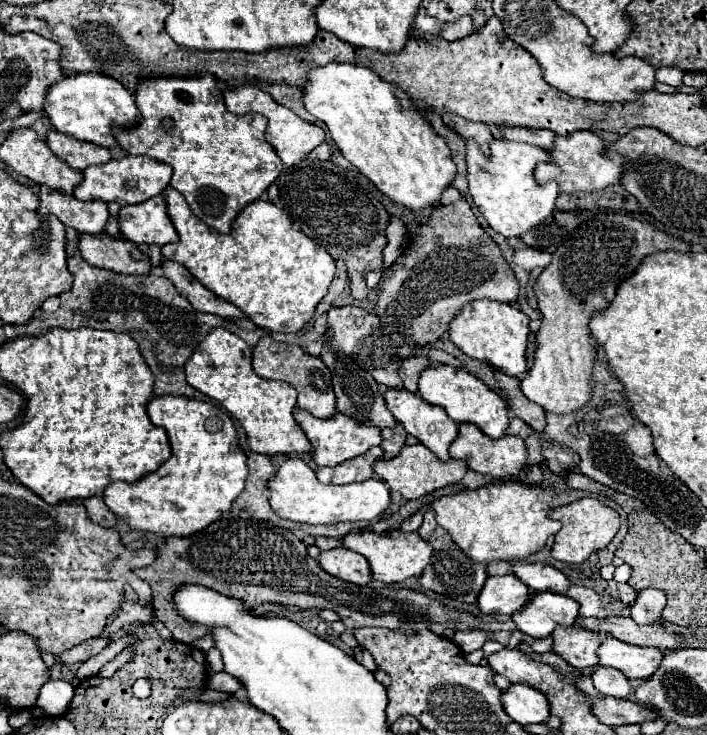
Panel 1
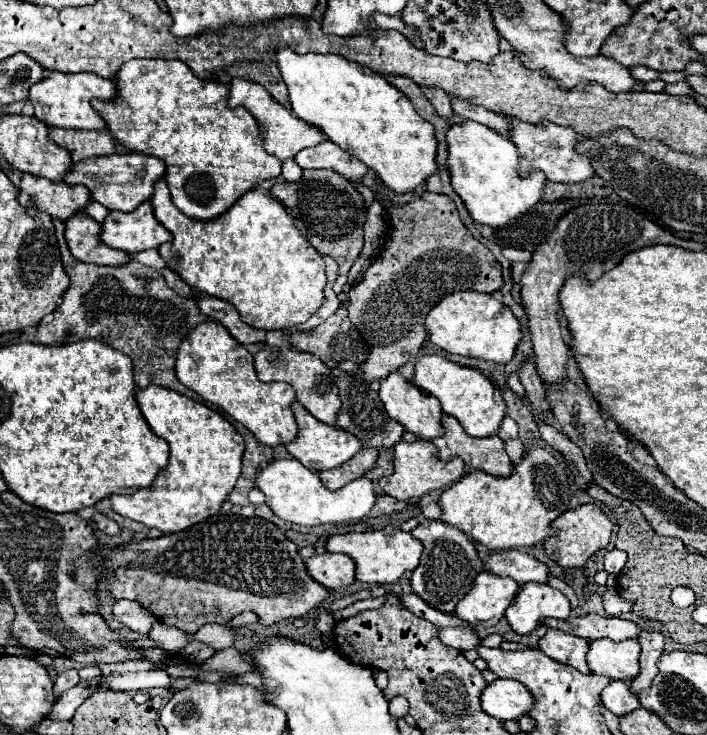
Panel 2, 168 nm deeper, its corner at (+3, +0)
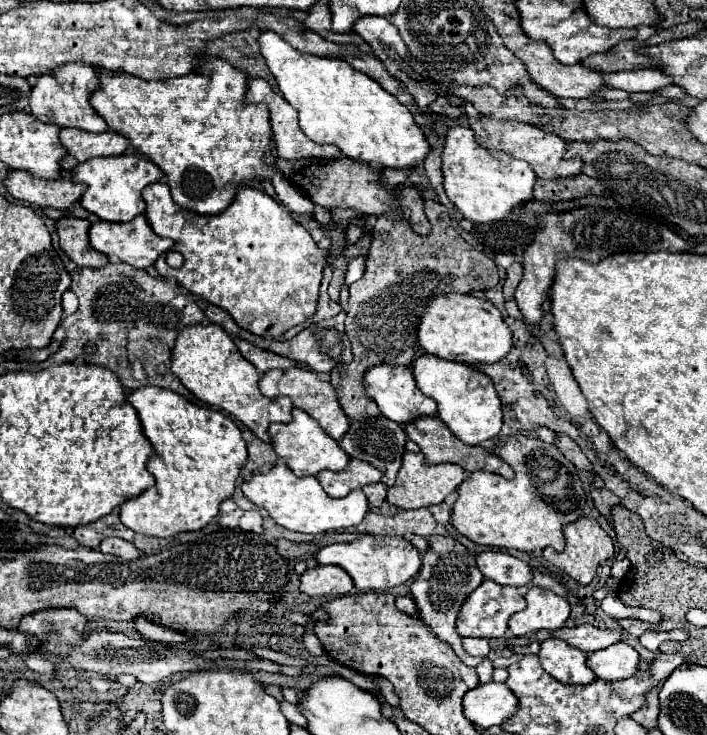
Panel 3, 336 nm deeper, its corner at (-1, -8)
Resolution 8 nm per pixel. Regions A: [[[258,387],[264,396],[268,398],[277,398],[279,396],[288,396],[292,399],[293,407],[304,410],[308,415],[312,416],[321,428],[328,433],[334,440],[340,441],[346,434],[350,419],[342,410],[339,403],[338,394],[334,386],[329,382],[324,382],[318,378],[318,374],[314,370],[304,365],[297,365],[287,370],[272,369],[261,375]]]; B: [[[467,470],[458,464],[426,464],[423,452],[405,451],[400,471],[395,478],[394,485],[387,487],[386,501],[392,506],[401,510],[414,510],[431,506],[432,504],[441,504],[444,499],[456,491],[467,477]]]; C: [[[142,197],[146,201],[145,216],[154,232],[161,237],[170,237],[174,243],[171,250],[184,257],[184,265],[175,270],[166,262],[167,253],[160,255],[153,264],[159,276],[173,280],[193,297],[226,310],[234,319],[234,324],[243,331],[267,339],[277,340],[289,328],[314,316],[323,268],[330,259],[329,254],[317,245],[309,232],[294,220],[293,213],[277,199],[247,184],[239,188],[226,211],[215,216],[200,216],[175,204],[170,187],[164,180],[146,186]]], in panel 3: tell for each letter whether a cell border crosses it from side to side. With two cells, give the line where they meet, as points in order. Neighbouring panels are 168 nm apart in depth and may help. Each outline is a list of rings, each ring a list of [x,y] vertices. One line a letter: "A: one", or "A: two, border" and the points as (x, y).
A: one
B: one
C: one

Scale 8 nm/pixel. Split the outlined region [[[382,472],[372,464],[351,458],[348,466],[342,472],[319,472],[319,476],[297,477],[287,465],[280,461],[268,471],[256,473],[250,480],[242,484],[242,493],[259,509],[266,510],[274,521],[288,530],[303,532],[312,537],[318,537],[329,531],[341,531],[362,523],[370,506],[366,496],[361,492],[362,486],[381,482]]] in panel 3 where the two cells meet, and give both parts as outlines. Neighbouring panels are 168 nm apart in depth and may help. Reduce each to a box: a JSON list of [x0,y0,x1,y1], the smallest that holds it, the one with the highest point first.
[[317,458,382,498],[242,461,370,537]]

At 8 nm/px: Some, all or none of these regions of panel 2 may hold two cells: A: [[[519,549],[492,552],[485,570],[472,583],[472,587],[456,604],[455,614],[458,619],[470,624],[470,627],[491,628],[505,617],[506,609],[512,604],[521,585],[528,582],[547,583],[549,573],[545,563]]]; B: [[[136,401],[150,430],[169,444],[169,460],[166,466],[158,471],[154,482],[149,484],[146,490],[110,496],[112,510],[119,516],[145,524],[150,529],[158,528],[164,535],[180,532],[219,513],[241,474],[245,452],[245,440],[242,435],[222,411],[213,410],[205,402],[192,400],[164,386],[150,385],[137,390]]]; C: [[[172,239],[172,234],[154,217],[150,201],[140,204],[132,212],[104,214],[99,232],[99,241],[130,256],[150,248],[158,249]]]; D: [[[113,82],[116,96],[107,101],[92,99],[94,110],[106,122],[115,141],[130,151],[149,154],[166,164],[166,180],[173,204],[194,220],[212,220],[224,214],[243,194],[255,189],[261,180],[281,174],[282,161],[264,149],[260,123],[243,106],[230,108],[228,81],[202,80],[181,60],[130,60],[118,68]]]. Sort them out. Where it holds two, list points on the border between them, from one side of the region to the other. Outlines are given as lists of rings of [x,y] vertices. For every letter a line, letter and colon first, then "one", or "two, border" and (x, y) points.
A: two, border (485, 570), (495, 575), (511, 577), (520, 585)
B: one
C: one
D: one

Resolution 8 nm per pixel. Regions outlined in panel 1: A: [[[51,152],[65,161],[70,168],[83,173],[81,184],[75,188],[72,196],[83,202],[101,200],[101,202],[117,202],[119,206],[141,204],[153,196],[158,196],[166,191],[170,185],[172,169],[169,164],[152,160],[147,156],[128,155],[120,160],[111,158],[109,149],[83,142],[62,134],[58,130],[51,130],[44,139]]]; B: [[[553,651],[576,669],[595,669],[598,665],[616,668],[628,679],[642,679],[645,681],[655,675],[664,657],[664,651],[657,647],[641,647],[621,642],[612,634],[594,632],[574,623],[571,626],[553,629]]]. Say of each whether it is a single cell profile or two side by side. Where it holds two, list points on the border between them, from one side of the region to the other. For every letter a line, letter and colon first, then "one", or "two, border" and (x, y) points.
A: two, border (112, 159), (104, 163), (89, 165), (82, 172)
B: two, border (611, 637), (607, 637), (596, 650), (599, 664)

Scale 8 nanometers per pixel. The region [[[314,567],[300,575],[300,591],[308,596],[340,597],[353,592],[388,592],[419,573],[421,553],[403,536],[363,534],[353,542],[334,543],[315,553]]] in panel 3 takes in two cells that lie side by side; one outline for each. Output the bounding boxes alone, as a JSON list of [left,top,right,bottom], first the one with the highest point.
[[315,534,421,592],[299,564,356,598]]

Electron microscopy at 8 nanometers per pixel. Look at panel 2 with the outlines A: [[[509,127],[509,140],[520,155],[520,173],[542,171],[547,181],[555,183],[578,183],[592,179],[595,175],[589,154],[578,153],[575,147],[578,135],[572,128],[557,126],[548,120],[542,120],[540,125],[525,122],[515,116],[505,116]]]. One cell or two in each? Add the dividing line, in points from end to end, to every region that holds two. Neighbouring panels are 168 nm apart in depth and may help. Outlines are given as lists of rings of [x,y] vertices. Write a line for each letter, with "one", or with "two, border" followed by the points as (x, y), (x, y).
A: one

